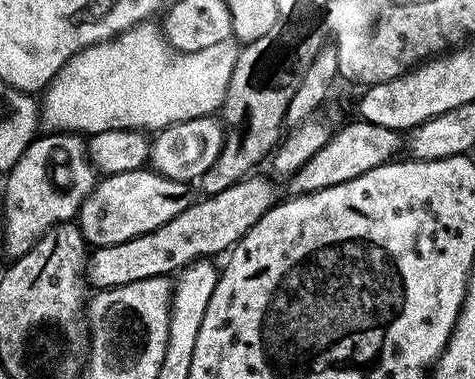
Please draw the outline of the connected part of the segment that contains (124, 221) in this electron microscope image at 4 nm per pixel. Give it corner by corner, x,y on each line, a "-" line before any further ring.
141,168
124,174
102,176
95,183
88,198
84,198
76,223
87,245
94,248
128,242
128,238
148,234
164,226
164,222
172,222
172,218
176,218
176,214
180,214
192,202
190,189
192,188
189,183
174,181
153,170

